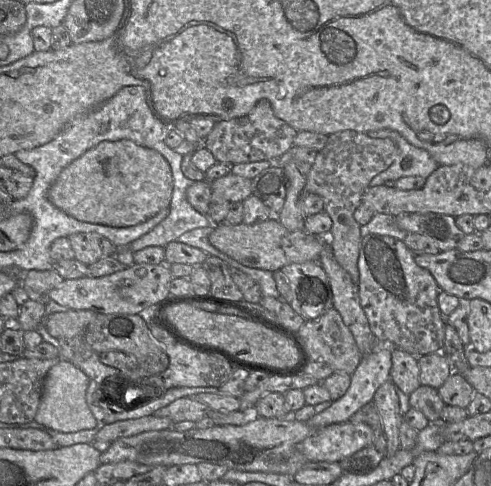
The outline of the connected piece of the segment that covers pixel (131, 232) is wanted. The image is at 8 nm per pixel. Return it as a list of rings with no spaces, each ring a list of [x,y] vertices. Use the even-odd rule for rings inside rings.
[[[161,210],[155,216],[151,217],[147,221],[133,226],[114,227],[97,223],[88,223],[88,224],[94,225],[95,233],[98,233],[103,237],[105,237],[107,240],[110,240],[118,248],[128,248],[133,241],[137,240],[141,236],[151,231],[156,225],[158,225],[163,219],[165,219],[168,213],[169,210]]]

